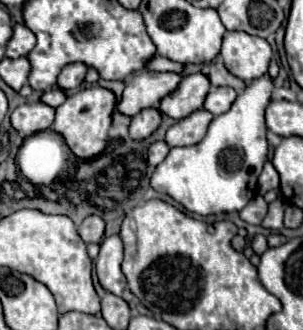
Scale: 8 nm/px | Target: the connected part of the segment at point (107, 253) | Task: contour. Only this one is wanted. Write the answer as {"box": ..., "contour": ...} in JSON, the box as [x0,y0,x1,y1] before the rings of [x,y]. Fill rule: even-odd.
{"box":[96,236,126,296],"contour":[[[108,236],[100,242],[100,254],[96,258],[96,274],[102,288],[116,296],[122,296],[122,290],[126,288],[126,278],[120,270],[122,250],[122,238]]]}

